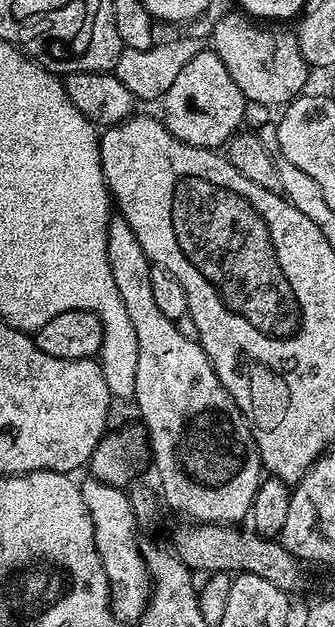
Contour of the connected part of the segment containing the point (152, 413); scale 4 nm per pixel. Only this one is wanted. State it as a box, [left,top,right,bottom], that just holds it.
[106,216,262,524]

